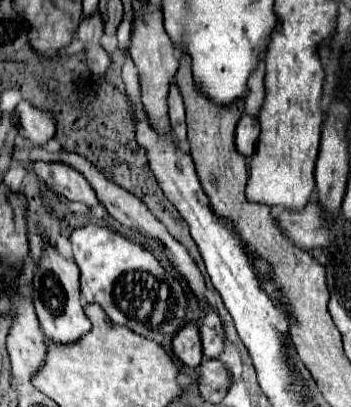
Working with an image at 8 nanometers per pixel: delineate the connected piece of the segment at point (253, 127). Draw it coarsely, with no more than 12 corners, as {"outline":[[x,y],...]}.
{"outline":[[243,115],[237,123],[237,151],[253,155],[259,119]]}

